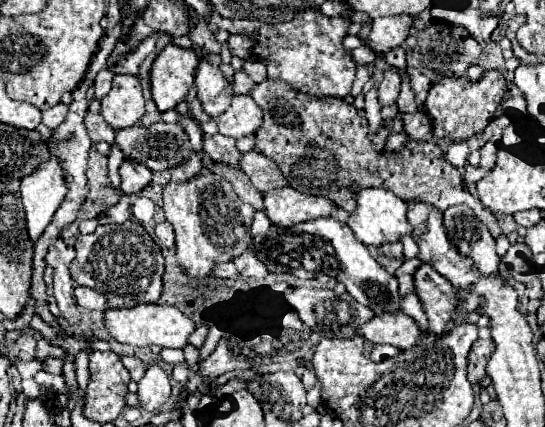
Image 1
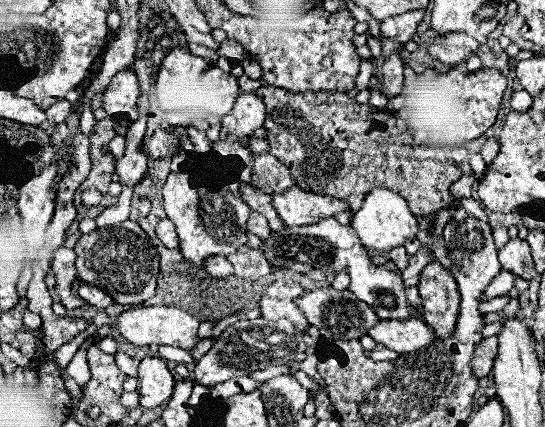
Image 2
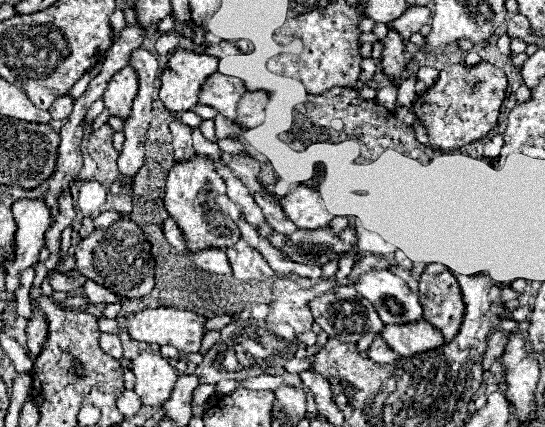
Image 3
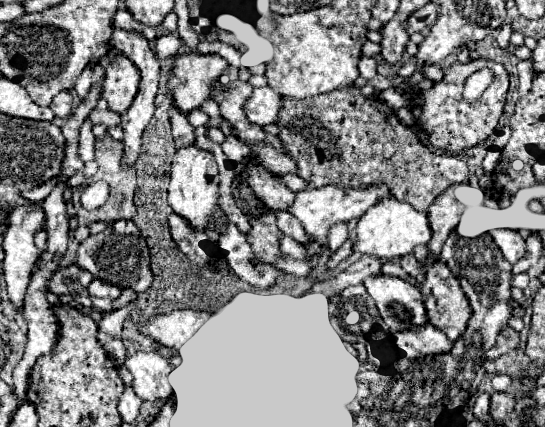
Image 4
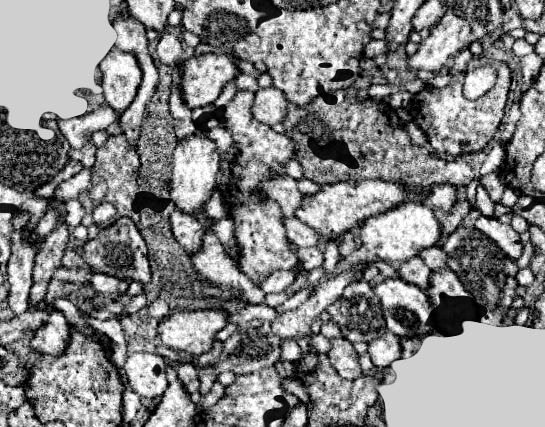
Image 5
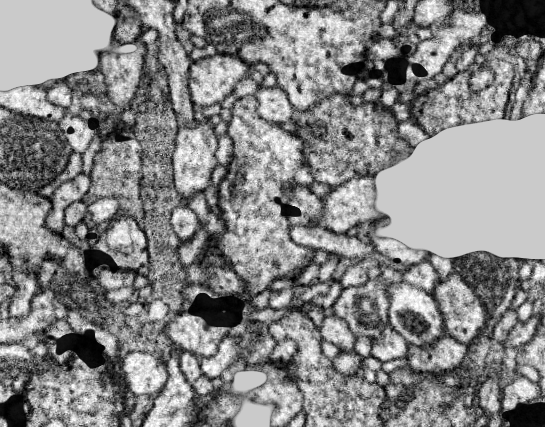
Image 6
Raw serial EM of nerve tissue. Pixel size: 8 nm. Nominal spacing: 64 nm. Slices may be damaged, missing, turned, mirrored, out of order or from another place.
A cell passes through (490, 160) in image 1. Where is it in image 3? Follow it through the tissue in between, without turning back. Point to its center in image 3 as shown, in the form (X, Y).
(491, 150)

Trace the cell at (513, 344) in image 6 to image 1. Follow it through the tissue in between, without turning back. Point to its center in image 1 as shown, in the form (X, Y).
(480, 353)

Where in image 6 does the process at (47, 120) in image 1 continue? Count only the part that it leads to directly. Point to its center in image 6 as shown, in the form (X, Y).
(61, 95)

